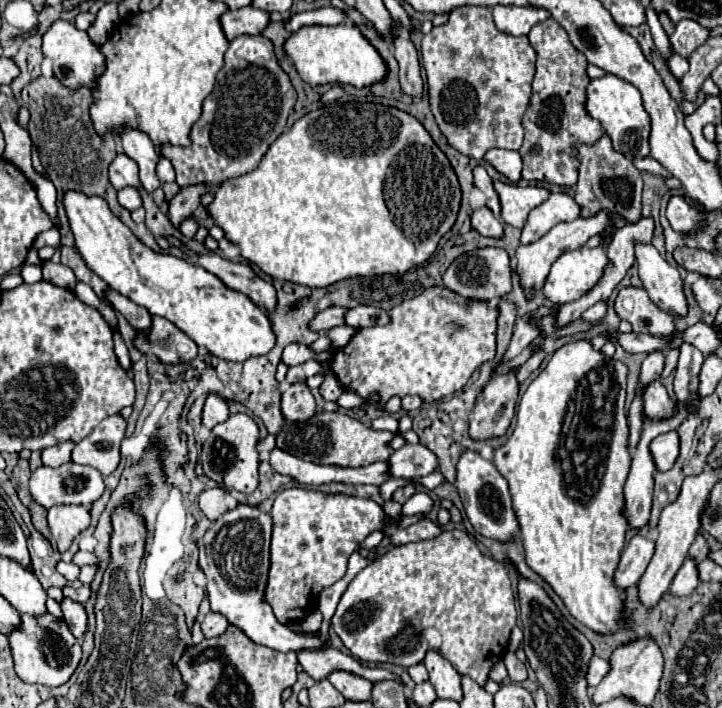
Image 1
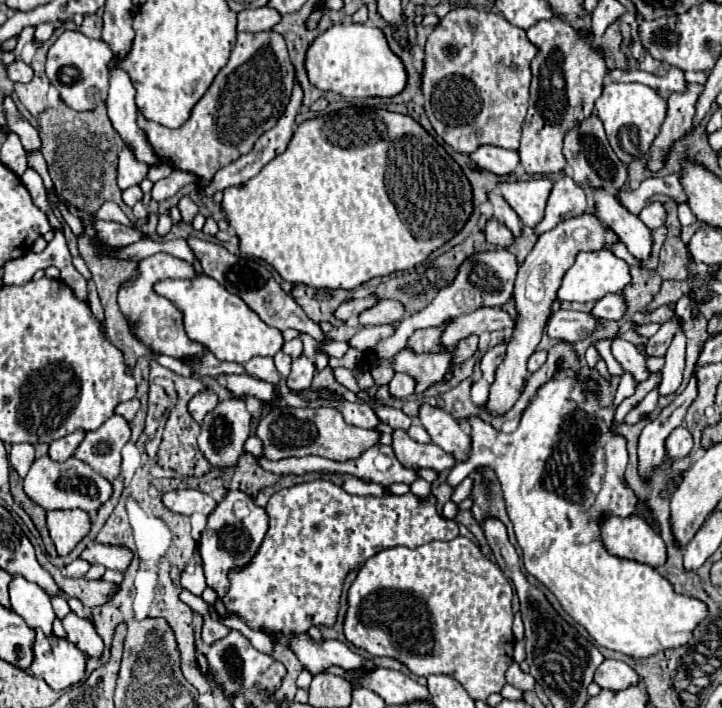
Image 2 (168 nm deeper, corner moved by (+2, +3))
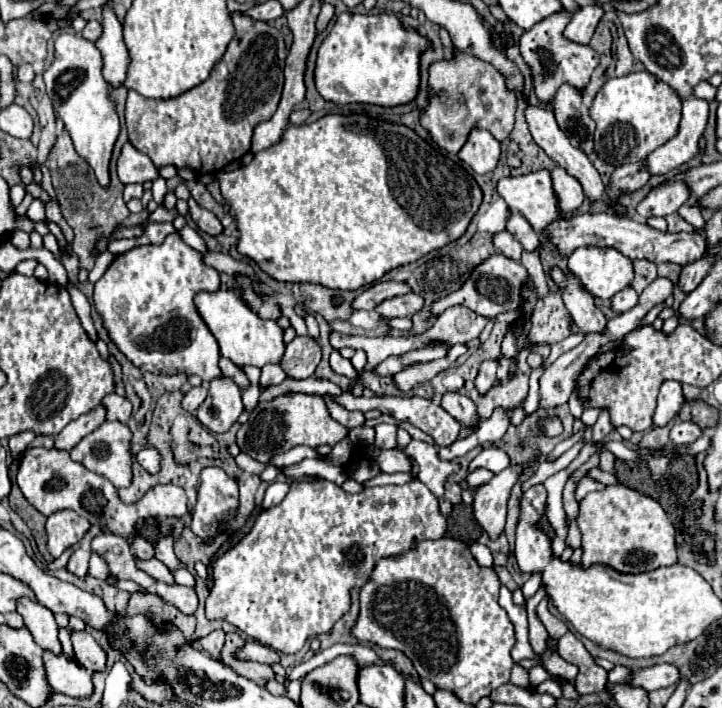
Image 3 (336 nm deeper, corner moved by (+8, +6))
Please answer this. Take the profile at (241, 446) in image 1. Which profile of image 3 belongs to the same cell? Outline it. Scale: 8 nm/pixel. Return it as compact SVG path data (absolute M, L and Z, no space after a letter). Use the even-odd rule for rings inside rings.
M228 376L214 378L206 400L198 408L198 420L212 432L226 432L244 412L242 392Z

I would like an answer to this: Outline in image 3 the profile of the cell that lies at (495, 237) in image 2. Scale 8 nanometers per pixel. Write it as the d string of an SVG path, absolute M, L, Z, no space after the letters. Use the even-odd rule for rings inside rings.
M502 230L502 232L498 232L498 234L494 234L494 246L496 246L496 250L500 252L500 254L504 254L504 256L508 256L508 258L512 258L512 260L520 260L520 256L522 256L522 244L508 232L508 230Z

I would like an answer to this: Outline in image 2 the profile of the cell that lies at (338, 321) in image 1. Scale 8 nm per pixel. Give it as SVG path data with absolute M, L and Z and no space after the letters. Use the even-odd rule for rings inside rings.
M376 297L352 299L352 301L346 301L346 303L342 303L342 305L336 309L336 313L334 313L334 315L336 315L340 321L348 321L350 317L358 317L358 315L360 315L364 309L372 307L376 301L378 301Z

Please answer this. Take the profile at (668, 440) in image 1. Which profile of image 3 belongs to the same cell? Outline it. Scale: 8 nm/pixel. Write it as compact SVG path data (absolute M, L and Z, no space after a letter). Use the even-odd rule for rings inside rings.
M676 418L676 422L674 422L674 426L672 426L672 430L670 430L670 440L674 442L674 444L678 444L678 446L682 446L682 444L692 444L696 438L700 438L702 436L702 428L700 426L696 426L694 422L682 422L680 418Z

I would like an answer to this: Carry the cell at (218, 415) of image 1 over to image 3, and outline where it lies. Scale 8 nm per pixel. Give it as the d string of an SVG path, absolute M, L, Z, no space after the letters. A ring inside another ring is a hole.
M204 386L188 388L188 392L186 392L184 398L182 398L182 408L188 410L192 416L196 416L196 410L198 410L198 406L204 402L204 398L206 398L206 388L204 388Z

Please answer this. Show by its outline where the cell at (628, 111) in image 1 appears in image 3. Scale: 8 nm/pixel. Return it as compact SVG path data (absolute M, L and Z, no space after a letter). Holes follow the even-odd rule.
M646 70L608 80L590 106L590 118L596 122L594 150L598 158L612 166L644 160L652 150L676 136L682 118L680 110L682 100L678 94Z

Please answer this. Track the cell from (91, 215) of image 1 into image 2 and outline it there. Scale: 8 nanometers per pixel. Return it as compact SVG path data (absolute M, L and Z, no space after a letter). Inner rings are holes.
M204 273L192 279L162 279L154 285L154 291L170 299L176 309L182 311L188 337L202 343L222 361L246 363L256 355L274 357L282 349L284 339L276 327L266 325L238 295L228 293L218 281Z

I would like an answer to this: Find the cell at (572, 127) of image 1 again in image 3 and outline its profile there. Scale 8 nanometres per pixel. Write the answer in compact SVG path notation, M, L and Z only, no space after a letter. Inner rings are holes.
M566 10L552 14L550 18L546 18L544 22L538 22L532 30L526 30L520 36L520 52L522 52L524 60L528 62L530 72L534 76L536 96L550 106L552 106L552 98L562 82L568 82L582 92L584 86L590 82L590 74L598 66L598 54L590 46L574 44L562 36L562 32L568 24L568 18L570 18L570 14Z

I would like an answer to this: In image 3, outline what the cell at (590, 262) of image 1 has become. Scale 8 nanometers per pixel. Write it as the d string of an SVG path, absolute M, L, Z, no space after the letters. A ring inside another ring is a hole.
M584 246L570 254L568 270L578 276L582 286L602 298L608 300L616 292L630 286L634 278L632 260L618 250Z

